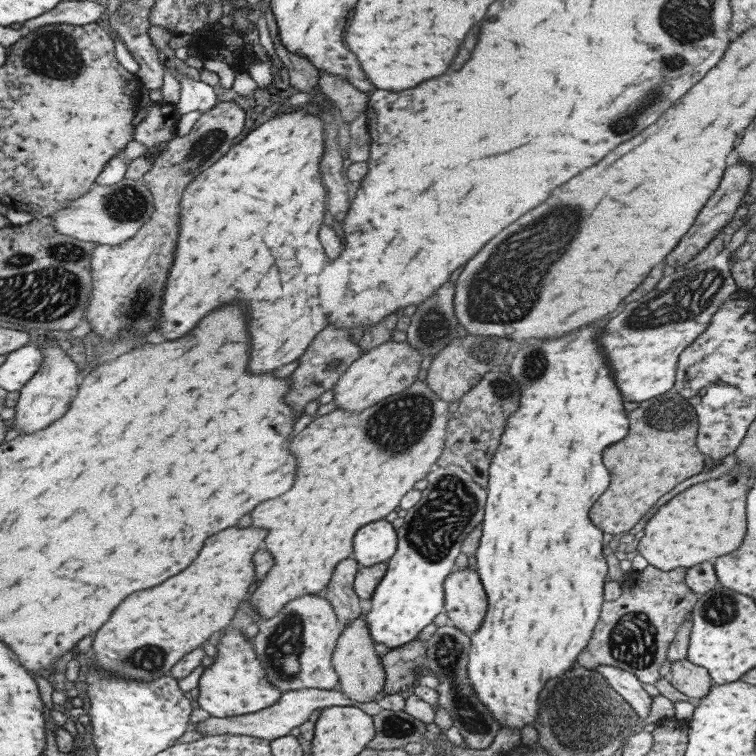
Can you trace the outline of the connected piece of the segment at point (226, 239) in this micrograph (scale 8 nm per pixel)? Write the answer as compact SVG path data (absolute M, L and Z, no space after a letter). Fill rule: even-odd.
M292 109L292 112L272 117L260 127L255 126L253 131L246 133L242 141L232 144L230 151L224 154L224 157L193 178L180 201L180 238L178 238L178 246L176 246L174 266L168 276L168 286L164 292L164 306L162 306L160 326L158 326L158 332L162 332L162 336L166 336L168 340L176 340L176 338L188 334L196 326L196 322L200 322L200 318L204 318L210 310L214 310L222 304L228 304L228 300L230 302L242 300L246 306L250 306L250 310L254 310L254 312L250 312L250 326L248 326L248 330L252 334L252 358L250 358L248 366L254 374L260 374L260 372L276 370L288 362L294 362L311 345L314 336L324 326L328 326L328 318L320 312L320 298L318 298L318 274L328 266L328 256L326 256L326 252L320 244L320 238L318 238L318 232L320 232L320 226L322 226L324 214L326 214L326 188L320 178L320 160L324 154L324 145L324 120L306 109Z

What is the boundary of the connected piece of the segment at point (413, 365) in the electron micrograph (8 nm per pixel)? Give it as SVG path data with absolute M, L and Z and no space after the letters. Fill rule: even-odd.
M407 340L388 341L361 354L344 371L333 387L336 409L346 409L350 412L361 411L381 400L398 395L398 392L403 392L417 379L423 357L423 354Z

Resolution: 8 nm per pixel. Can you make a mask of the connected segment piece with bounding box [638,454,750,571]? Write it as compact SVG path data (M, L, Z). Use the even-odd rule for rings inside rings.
M736 454L735 457L737 458L736 474L725 473L716 480L706 480L706 482L694 484L694 486L686 488L684 492L680 492L678 496L674 496L670 502L666 502L652 516L652 520L646 524L646 530L640 535L638 545L639 554L648 561L649 565L663 571L671 571L680 567L688 569L700 562L730 554L732 550L736 550L742 544L742 540L746 536L746 494L748 494L750 476L748 476L749 466L738 462Z

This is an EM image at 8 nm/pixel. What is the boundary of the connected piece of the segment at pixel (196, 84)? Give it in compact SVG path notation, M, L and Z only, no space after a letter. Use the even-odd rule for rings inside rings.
M178 75L177 78L181 84L181 93L175 107L181 115L196 112L196 110L203 113L208 112L219 103L216 99L215 87L201 80L193 80L186 75L184 77Z

